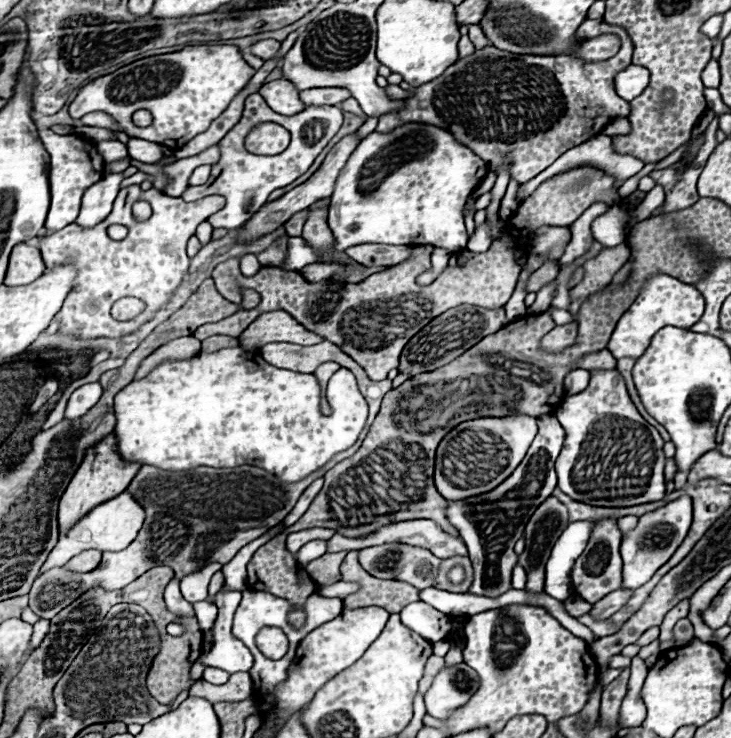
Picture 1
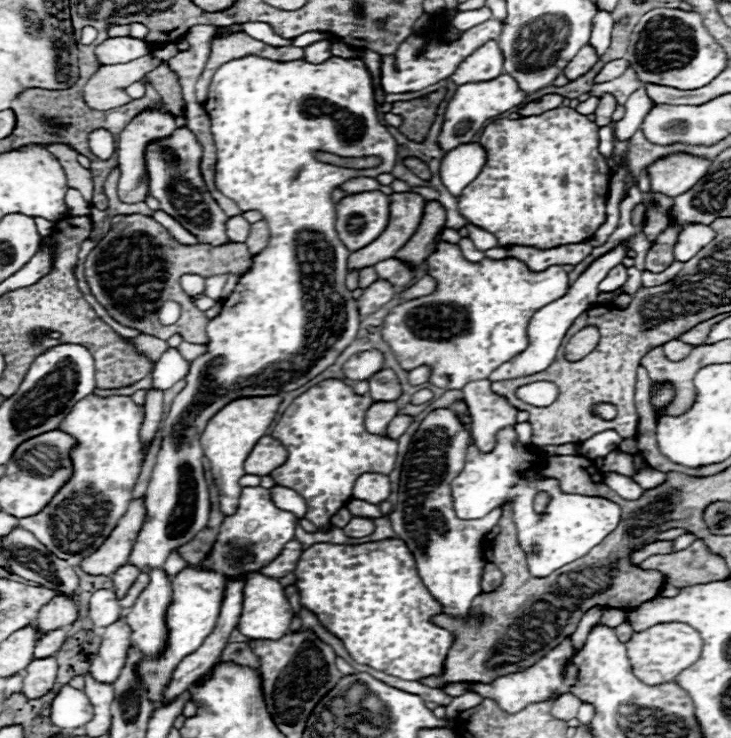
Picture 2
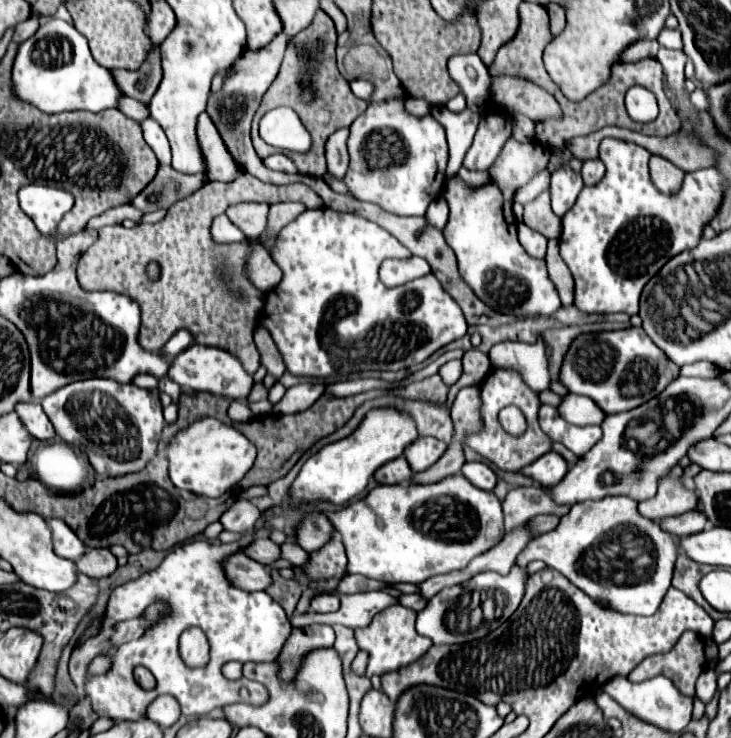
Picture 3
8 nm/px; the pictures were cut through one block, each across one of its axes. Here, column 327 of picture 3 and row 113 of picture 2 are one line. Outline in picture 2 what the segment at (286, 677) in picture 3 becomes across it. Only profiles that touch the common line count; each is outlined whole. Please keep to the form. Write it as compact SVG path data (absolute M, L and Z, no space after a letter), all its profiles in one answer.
M638 88L630 98L628 102L624 104L626 106L626 114L620 122L614 124L616 128L616 138L618 140L628 140L636 130L638 126L642 124L644 116L654 108L654 102L650 100L650 96L646 94L646 88Z

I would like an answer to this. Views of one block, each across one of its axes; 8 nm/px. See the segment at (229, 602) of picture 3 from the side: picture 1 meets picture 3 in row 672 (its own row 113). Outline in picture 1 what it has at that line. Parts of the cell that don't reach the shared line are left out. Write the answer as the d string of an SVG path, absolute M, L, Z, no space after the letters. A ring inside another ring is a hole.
M188 46L180 52L136 60L112 74L92 80L70 104L70 116L78 120L90 112L104 112L112 116L128 136L160 142L178 150L196 134L206 132L228 104L246 88L254 74L256 70L242 58L236 46ZM136 110L150 110L154 114L154 124L148 128L134 126L132 114Z

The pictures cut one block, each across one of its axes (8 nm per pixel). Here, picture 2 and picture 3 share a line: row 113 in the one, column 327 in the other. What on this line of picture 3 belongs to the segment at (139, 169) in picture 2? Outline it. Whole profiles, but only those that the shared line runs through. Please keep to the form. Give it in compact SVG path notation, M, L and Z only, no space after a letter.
M348 128L336 130L328 142L326 142L326 160L328 160L328 172L336 178L344 178L348 172Z

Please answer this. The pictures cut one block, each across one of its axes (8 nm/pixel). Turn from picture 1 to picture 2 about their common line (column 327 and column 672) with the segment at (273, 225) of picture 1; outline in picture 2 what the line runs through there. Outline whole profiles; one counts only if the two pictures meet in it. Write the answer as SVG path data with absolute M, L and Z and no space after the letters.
M674 154L654 162L648 168L652 192L676 198L688 192L710 170L710 160L694 158L688 154Z

